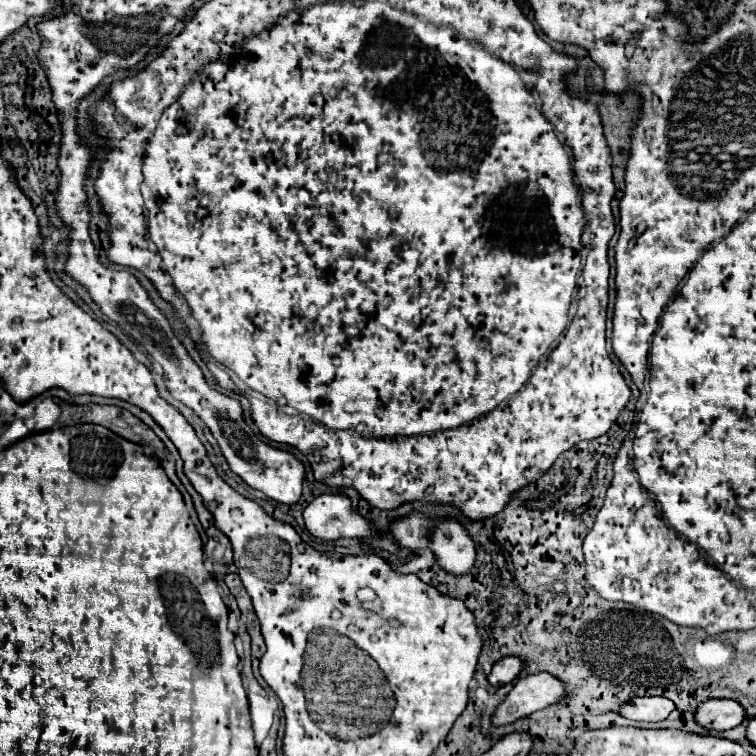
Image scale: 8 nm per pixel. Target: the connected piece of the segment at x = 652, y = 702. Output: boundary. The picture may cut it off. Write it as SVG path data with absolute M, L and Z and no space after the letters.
M636 697L618 709L622 717L632 721L664 721L672 711L672 701L664 697Z

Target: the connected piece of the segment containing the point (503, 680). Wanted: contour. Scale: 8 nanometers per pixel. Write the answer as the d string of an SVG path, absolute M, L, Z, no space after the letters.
M504 657L498 663L494 663L494 667L488 675L488 683L494 687L502 687L502 685L514 681L520 675L522 667L524 667L524 663L518 657Z

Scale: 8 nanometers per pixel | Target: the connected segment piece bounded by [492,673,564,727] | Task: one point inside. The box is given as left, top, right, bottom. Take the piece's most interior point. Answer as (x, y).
(530, 692)

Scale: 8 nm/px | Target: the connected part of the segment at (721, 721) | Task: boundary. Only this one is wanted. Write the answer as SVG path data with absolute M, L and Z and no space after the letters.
M728 699L704 701L694 713L694 721L706 729L726 731L726 729L734 729L744 721L744 711L736 701L728 701Z

